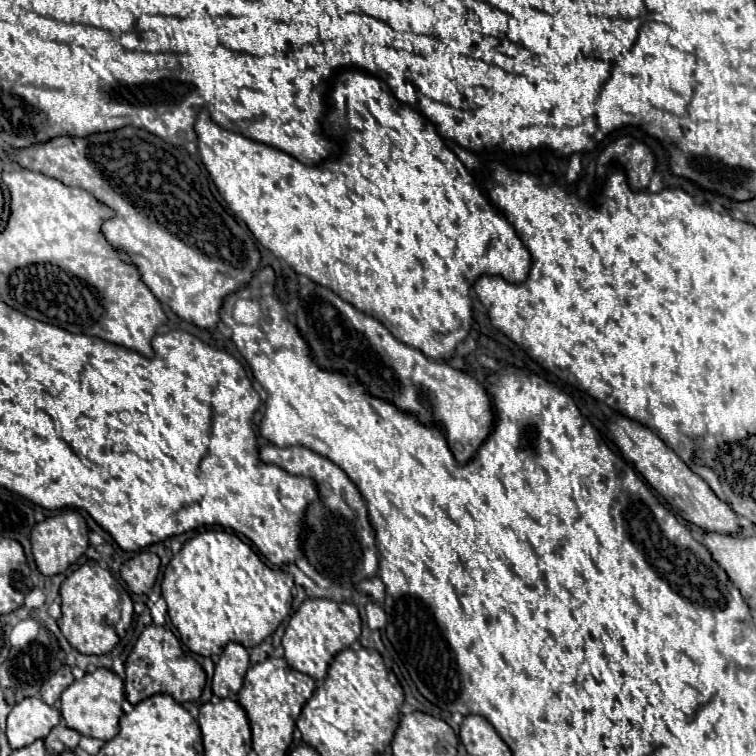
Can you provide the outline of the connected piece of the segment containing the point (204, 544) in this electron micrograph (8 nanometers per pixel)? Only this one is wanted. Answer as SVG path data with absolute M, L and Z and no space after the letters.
M223 529L203 531L197 537L189 539L167 565L163 573L161 591L169 607L171 623L179 631L181 641L193 653L203 657L219 657L225 645L231 641L241 643L247 649L259 645L291 613L291 599L293 599L291 577L283 571L267 567L247 543L243 543L235 533L227 533Z

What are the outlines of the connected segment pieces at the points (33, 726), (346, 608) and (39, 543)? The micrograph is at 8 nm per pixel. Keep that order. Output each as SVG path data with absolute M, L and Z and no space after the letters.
M41 697L23 699L7 717L7 739L13 749L45 739L53 727L61 723L61 713L47 705Z
M305 599L285 629L283 635L285 659L293 669L313 677L315 681L323 681L333 657L339 651L351 647L351 643L355 643L359 635L361 635L361 617L355 605L351 603L339 605L331 599Z
M69 509L69 511L55 515L55 517L45 519L43 523L37 523L31 531L31 547L33 547L35 563L43 575L65 573L71 565L75 565L79 561L79 557L89 547L89 529L87 529L83 515Z

